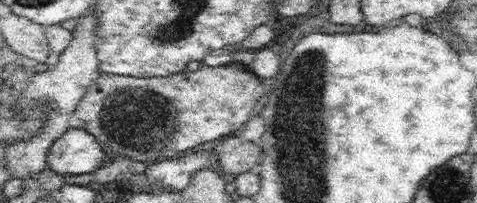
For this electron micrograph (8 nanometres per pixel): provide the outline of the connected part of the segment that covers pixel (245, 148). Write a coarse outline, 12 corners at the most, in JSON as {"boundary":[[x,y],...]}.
{"boundary":[[233,135],[215,154],[225,173],[260,164],[263,148]]}

